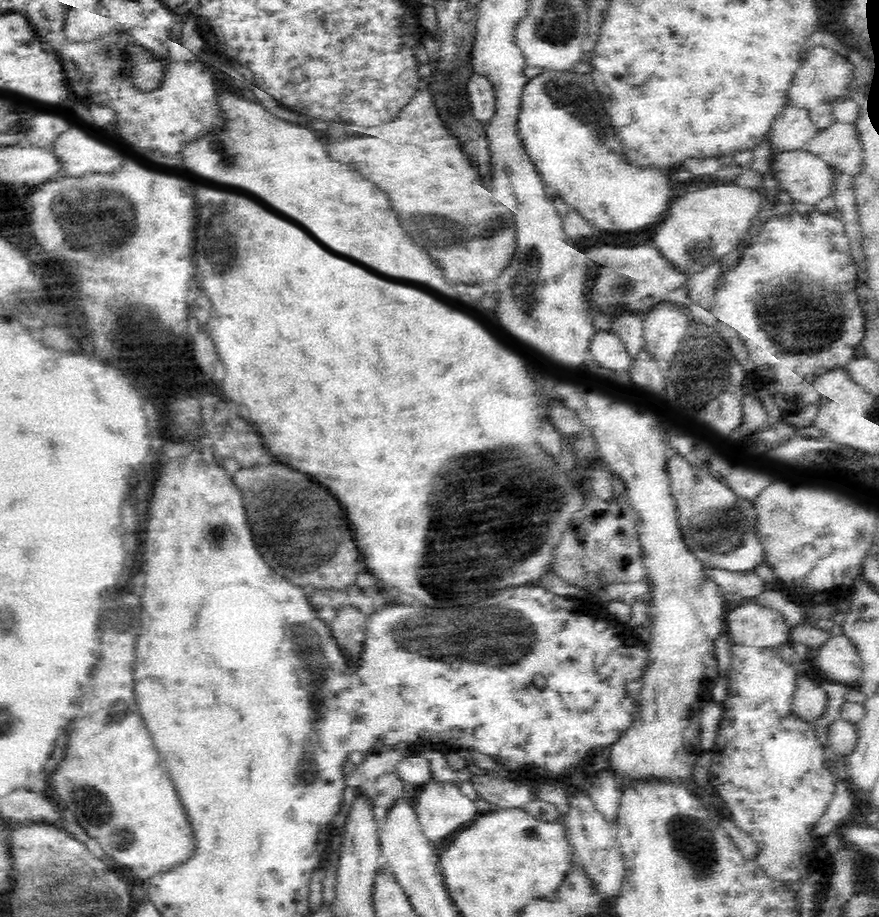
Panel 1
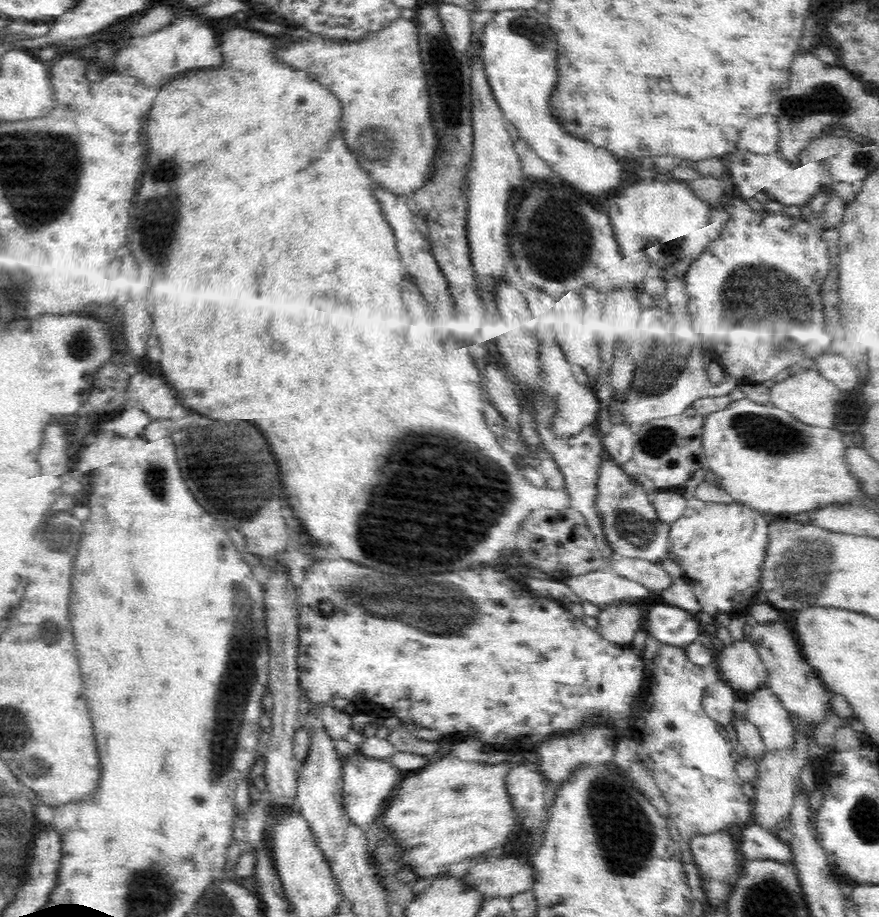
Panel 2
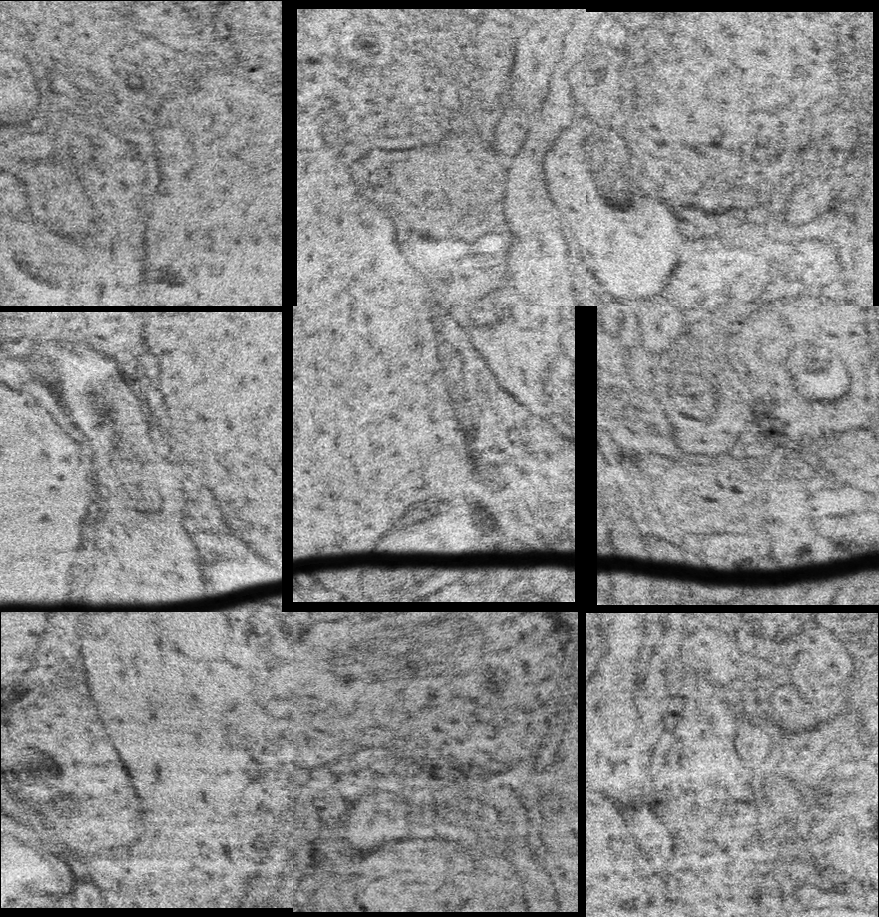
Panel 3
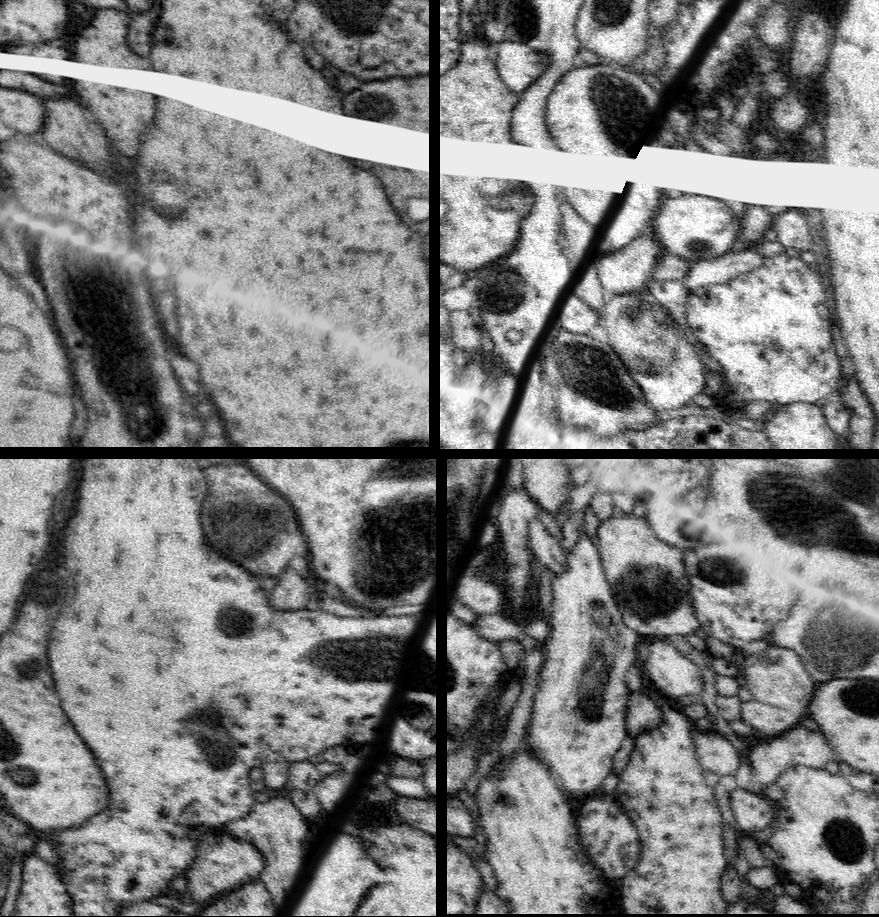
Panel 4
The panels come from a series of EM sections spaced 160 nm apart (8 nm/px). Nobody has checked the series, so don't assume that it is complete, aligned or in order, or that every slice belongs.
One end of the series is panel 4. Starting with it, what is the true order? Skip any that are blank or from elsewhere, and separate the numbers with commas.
4, 3, 1, 2

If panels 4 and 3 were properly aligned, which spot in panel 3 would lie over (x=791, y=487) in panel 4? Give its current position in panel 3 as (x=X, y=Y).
(x=852, y=510)

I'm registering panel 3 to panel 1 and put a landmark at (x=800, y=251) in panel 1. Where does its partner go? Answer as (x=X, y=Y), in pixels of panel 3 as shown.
(x=819, y=308)

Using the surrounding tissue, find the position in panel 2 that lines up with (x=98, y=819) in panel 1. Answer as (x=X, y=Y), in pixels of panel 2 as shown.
(x=14, y=743)

